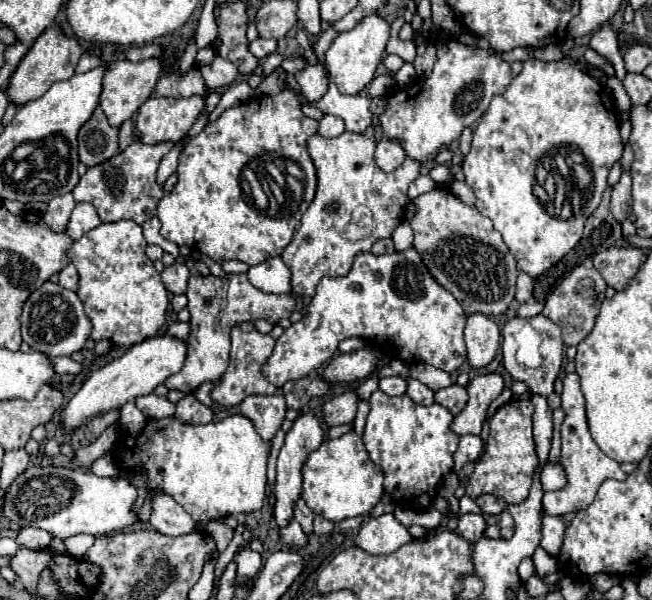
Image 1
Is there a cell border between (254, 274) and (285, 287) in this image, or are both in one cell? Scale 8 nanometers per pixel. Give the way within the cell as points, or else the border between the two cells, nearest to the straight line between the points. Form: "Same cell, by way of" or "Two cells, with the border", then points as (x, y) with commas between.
Same cell, by way of (269, 277)

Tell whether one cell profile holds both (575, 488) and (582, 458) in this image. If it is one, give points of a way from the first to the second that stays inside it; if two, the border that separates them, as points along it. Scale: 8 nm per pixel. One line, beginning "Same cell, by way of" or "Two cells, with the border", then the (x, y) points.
Same cell, by way of (577, 473)

